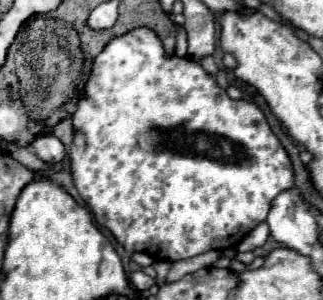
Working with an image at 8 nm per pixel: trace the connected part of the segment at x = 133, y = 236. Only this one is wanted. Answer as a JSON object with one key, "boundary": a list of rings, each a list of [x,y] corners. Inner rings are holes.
{"boundary":[[[139,27],[139,29],[133,29],[133,31],[129,31],[121,37],[115,37],[99,53],[99,57],[93,63],[91,77],[85,85],[85,95],[79,101],[77,111],[73,113],[71,119],[73,119],[73,125],[75,125],[75,133],[77,133],[77,141],[73,141],[73,145],[69,149],[73,183],[75,183],[81,199],[91,207],[97,223],[107,227],[113,233],[113,237],[129,253],[135,253],[135,251],[147,253],[149,251],[149,255],[153,259],[181,261],[181,259],[195,257],[195,255],[211,251],[211,249],[217,249],[217,251],[233,249],[249,231],[253,231],[253,227],[257,227],[259,223],[265,221],[273,199],[281,191],[287,191],[295,185],[291,159],[289,159],[285,147],[281,145],[281,141],[277,139],[277,135],[271,131],[263,111],[251,101],[229,99],[227,91],[217,85],[215,77],[205,73],[203,67],[199,63],[191,61],[189,57],[177,57],[177,55],[167,57],[165,51],[163,51],[161,39],[147,27]]]}

